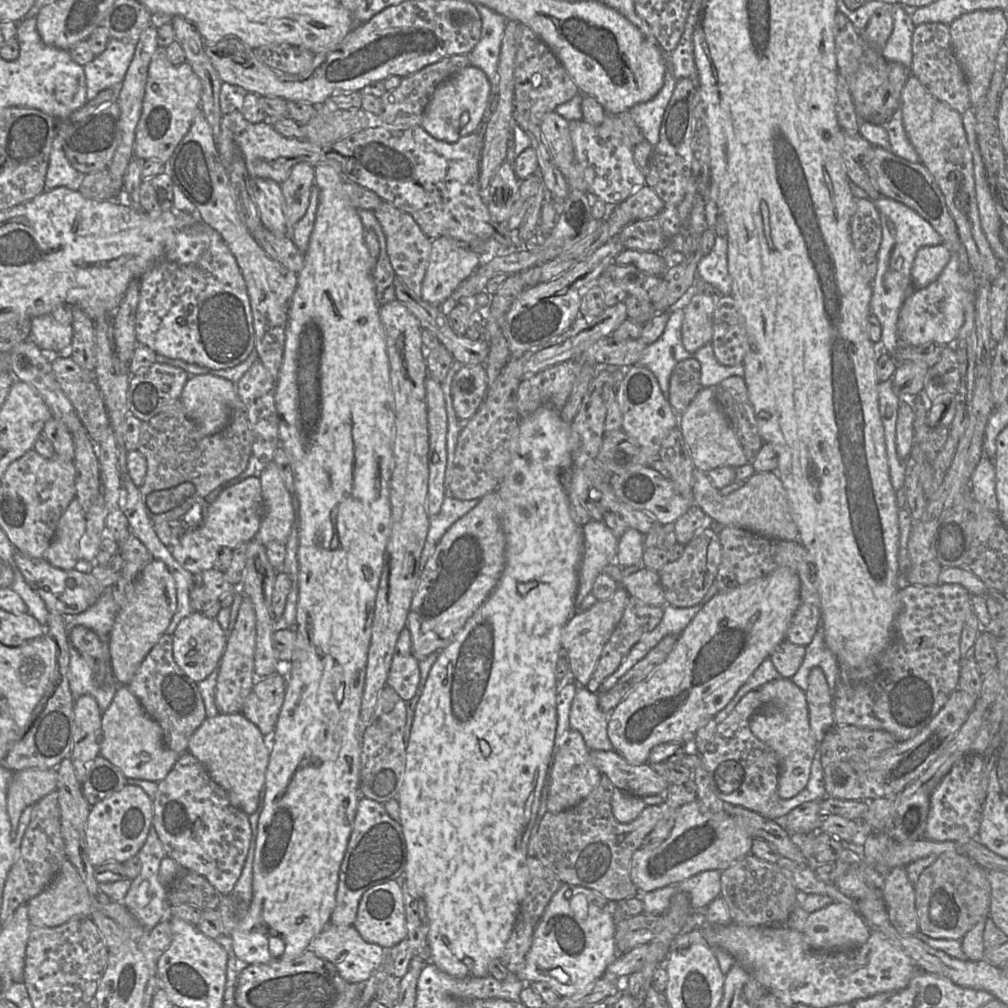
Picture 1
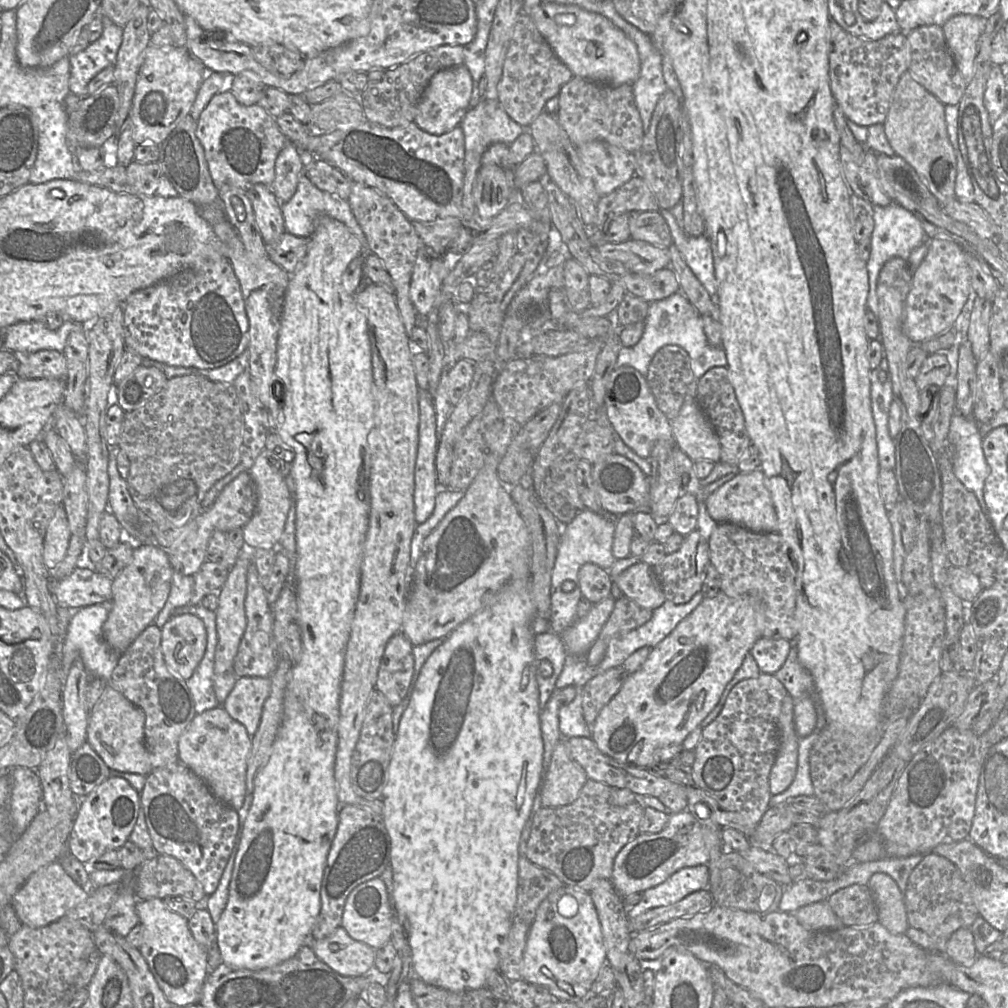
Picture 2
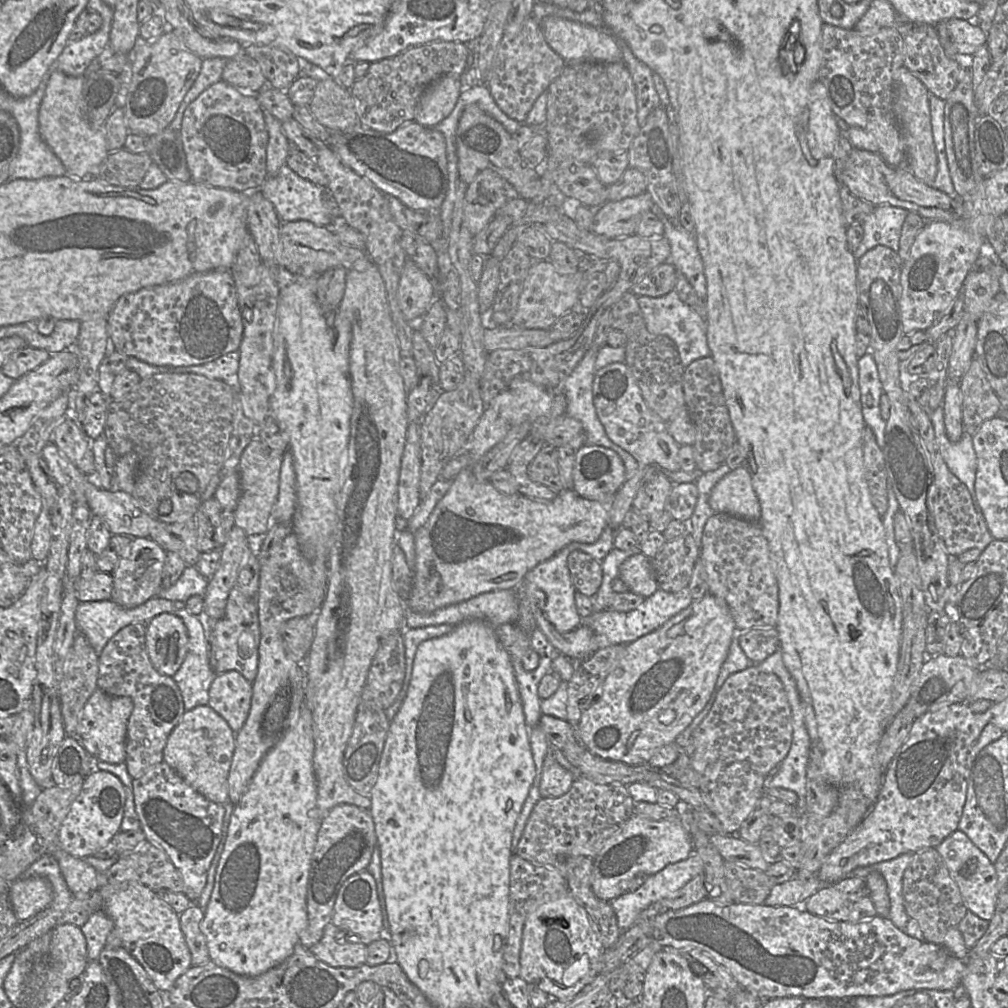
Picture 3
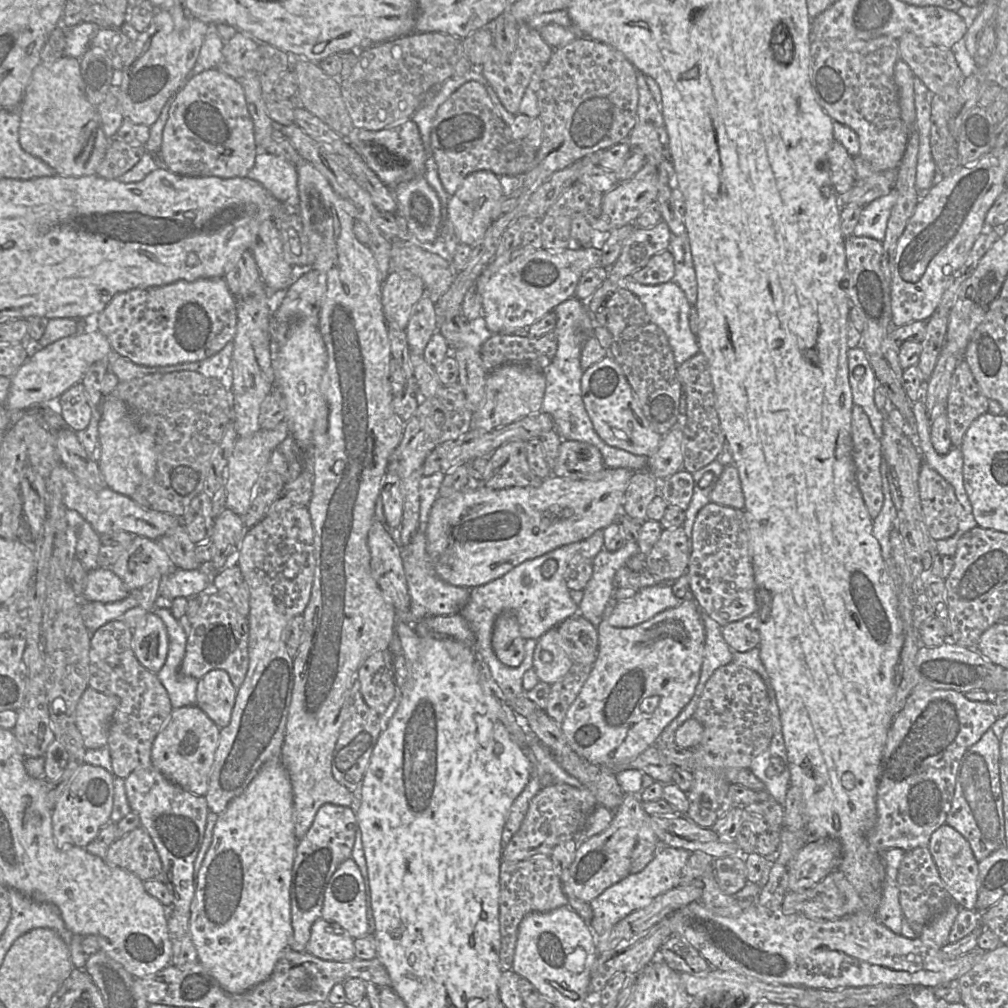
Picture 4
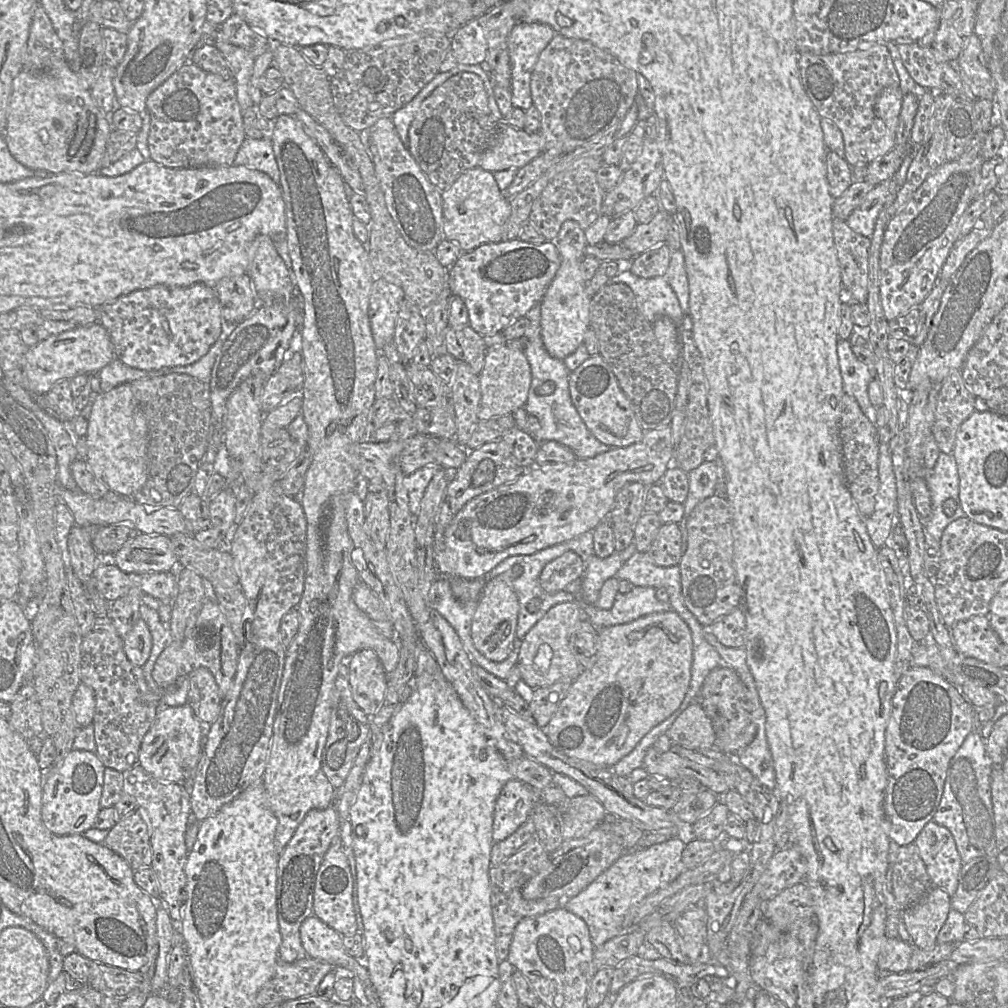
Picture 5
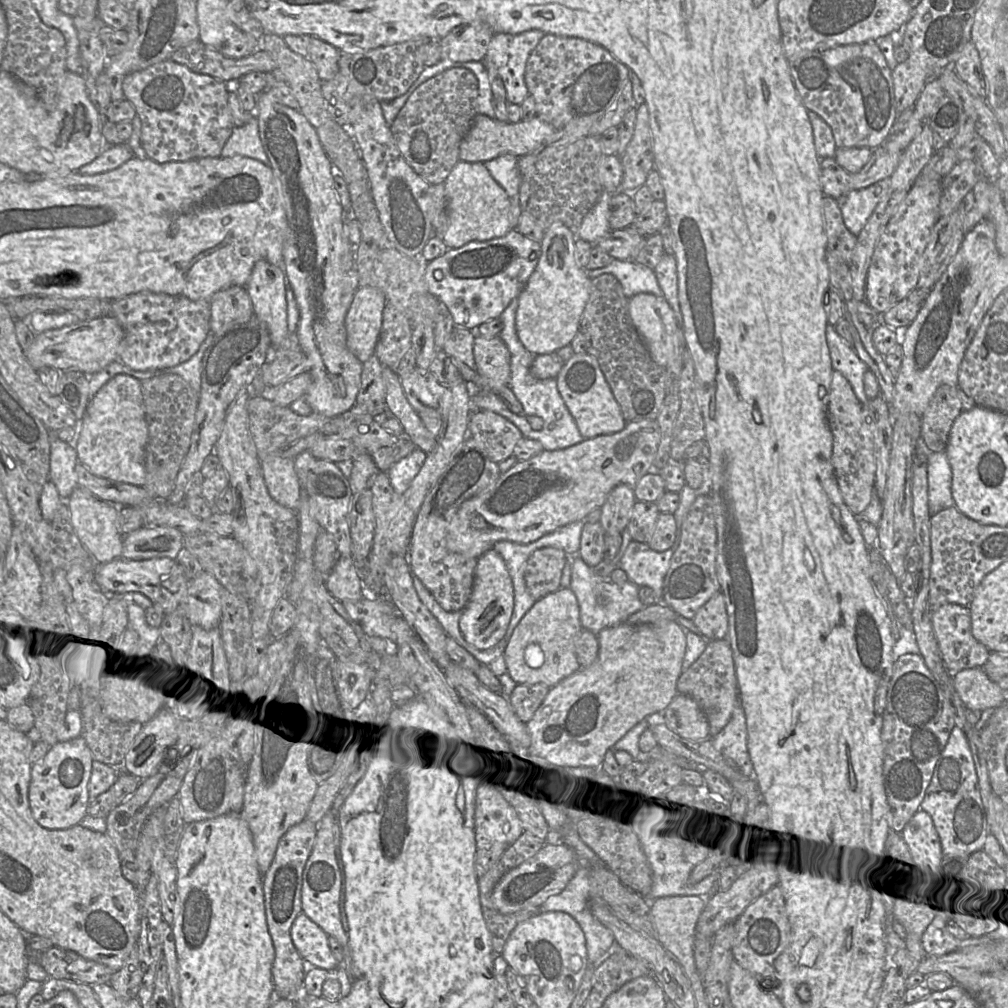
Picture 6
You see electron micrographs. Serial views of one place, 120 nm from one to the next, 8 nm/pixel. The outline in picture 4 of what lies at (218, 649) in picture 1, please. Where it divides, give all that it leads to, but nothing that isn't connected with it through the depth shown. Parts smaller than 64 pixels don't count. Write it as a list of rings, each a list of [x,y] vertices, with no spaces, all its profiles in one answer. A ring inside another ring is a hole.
[[[153,612],[144,616],[133,631],[131,646],[140,664],[157,674],[166,662],[169,637],[164,622]]]

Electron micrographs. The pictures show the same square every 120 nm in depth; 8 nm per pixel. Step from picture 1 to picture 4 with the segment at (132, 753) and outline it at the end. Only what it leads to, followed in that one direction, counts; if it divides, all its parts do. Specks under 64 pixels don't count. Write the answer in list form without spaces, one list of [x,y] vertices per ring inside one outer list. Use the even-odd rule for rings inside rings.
[[[88,687],[76,707],[76,725],[87,749],[107,746],[108,729],[120,701]]]

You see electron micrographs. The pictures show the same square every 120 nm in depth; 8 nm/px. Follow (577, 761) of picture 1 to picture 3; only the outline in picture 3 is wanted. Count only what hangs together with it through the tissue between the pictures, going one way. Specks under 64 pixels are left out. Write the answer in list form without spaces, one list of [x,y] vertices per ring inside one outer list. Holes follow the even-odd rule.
[[[549,752],[543,764],[540,781],[541,797],[550,798],[564,795],[569,791],[574,780],[574,775]]]

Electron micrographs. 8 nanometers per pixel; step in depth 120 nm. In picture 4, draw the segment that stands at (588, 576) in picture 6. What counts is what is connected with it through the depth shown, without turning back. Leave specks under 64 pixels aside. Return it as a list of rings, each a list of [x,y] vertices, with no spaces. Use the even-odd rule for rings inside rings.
[[[659,583],[638,590],[632,598],[619,601],[608,623],[615,628],[631,628],[677,607],[682,601],[674,595],[672,583]]]

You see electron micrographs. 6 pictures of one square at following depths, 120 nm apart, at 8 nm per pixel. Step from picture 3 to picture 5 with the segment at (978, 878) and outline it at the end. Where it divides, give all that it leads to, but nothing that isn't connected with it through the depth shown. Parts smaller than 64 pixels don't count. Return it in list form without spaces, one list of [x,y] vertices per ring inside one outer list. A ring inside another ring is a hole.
[[[928,822],[913,843],[926,866],[934,886],[953,896],[958,887],[963,861],[950,831],[937,824]]]

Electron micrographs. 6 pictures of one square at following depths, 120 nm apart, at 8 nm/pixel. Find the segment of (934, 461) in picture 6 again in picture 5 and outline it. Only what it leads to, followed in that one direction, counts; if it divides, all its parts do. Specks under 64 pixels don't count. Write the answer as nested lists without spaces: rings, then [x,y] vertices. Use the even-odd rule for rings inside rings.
[[[940,453],[933,468],[925,471],[925,480],[931,496],[931,513],[924,521],[926,531],[939,541],[946,526],[953,520],[967,516],[959,501],[959,475],[957,464],[952,454]]]

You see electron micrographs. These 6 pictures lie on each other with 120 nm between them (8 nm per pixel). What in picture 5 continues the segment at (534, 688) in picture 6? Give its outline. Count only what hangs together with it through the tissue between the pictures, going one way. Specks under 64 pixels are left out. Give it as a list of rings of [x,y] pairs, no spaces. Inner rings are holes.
[[[560,682],[534,690],[533,698],[528,706],[539,728],[544,730],[548,725],[571,685],[572,682]]]

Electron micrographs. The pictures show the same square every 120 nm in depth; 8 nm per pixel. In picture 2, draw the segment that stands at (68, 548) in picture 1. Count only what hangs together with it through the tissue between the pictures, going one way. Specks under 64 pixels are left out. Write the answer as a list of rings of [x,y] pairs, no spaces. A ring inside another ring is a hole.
[[[62,505],[58,506],[51,518],[43,546],[43,562],[48,569],[54,568],[66,556],[71,538],[71,532]]]

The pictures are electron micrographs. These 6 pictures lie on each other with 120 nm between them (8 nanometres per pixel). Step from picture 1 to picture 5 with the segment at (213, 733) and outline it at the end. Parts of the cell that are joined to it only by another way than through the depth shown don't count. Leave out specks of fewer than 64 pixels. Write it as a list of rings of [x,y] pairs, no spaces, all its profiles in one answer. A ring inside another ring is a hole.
[[[186,704],[176,707],[160,707],[155,720],[144,736],[138,765],[161,781],[184,784],[190,783],[199,771],[198,763],[204,751],[207,728]]]

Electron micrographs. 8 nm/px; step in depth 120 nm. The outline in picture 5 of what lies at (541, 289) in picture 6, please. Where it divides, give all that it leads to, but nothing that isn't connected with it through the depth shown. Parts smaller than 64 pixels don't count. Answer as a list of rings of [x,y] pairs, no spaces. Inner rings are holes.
[[[573,220],[565,221],[554,241],[560,255],[560,267],[540,302],[541,338],[550,356],[563,360],[584,340],[590,328],[591,297],[586,292],[587,281],[581,271],[584,249],[588,245],[585,231]]]

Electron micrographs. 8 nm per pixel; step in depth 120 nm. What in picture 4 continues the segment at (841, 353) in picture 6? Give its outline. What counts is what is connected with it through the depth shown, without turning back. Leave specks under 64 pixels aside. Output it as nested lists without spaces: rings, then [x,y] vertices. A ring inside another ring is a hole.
[[[849,348],[847,362],[853,403],[863,409],[874,434],[881,440],[884,418],[874,401],[874,392],[879,385],[867,359],[867,353],[862,348]]]

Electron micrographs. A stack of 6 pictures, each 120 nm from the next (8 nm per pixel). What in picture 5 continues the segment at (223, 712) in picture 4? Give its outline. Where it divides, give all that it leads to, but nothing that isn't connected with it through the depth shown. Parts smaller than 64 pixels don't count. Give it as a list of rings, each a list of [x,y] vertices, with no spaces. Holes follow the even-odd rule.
[[[200,668],[187,677],[190,679],[187,704],[196,718],[206,727],[219,716],[223,696],[214,676],[206,668]]]

